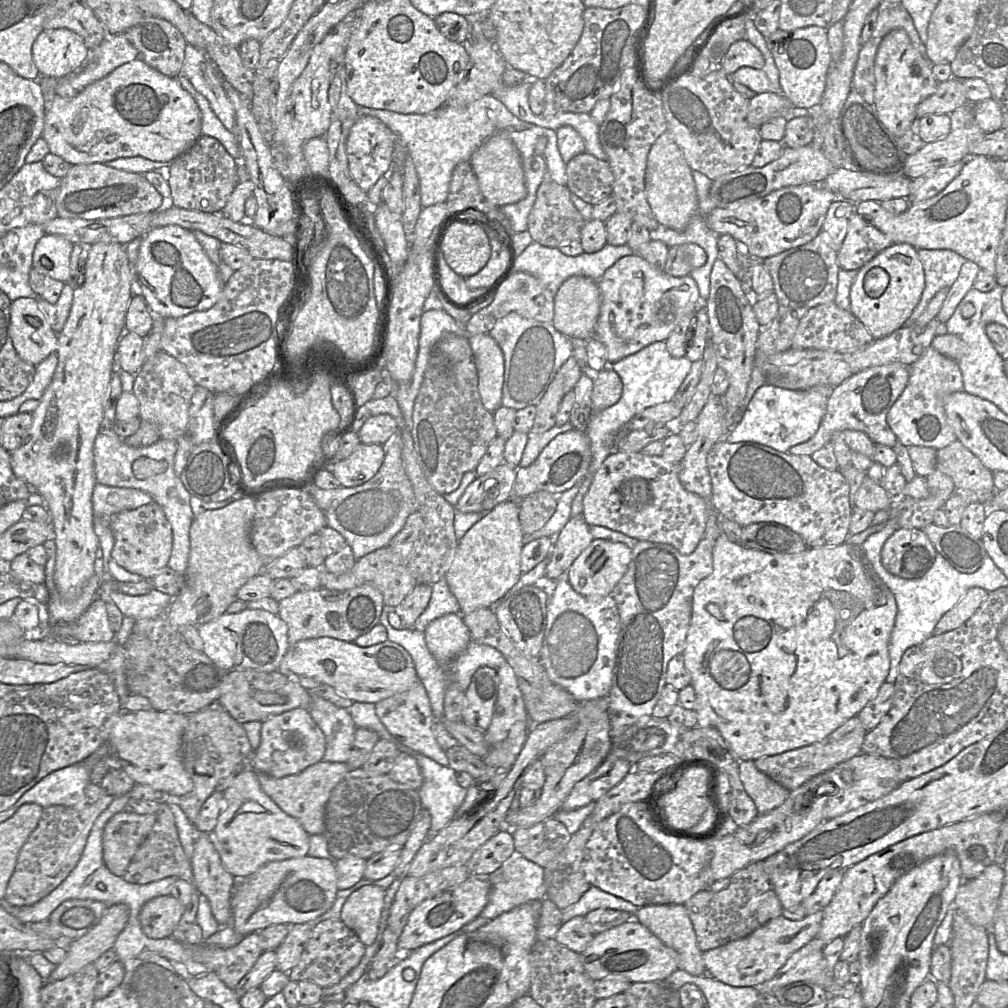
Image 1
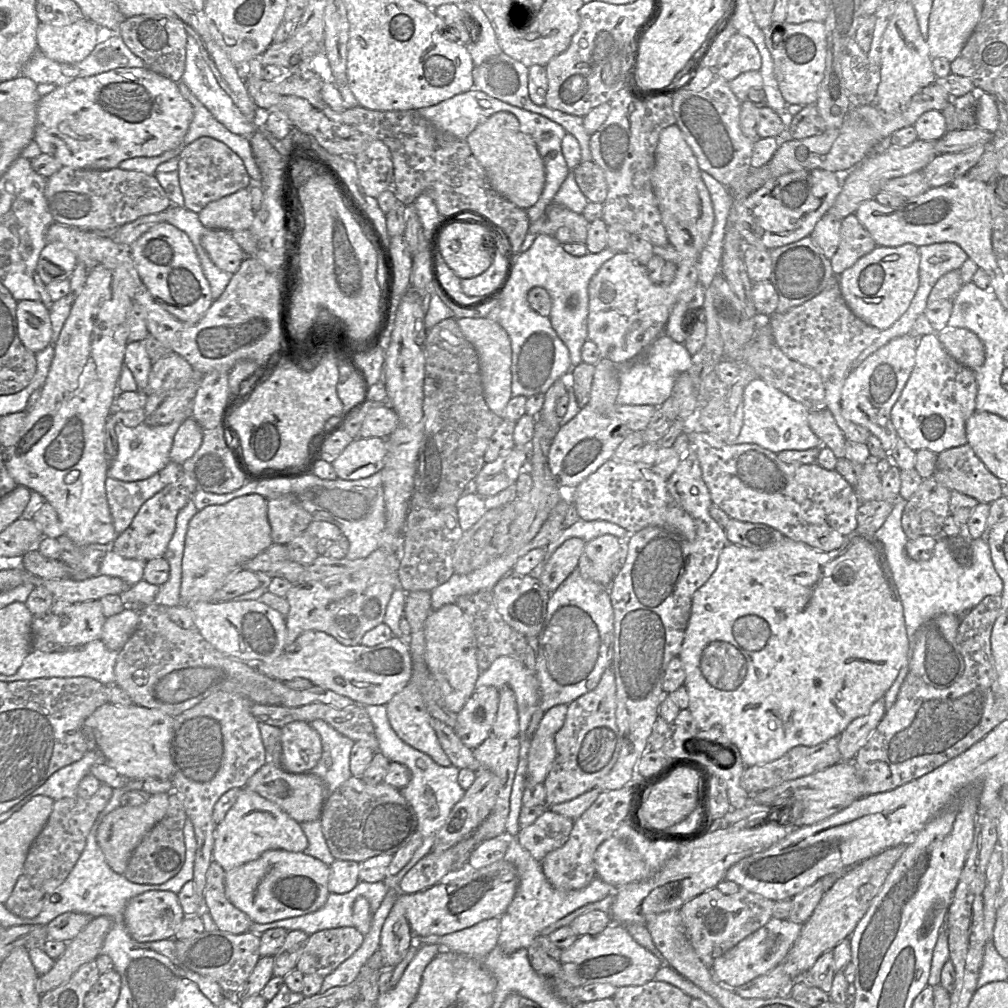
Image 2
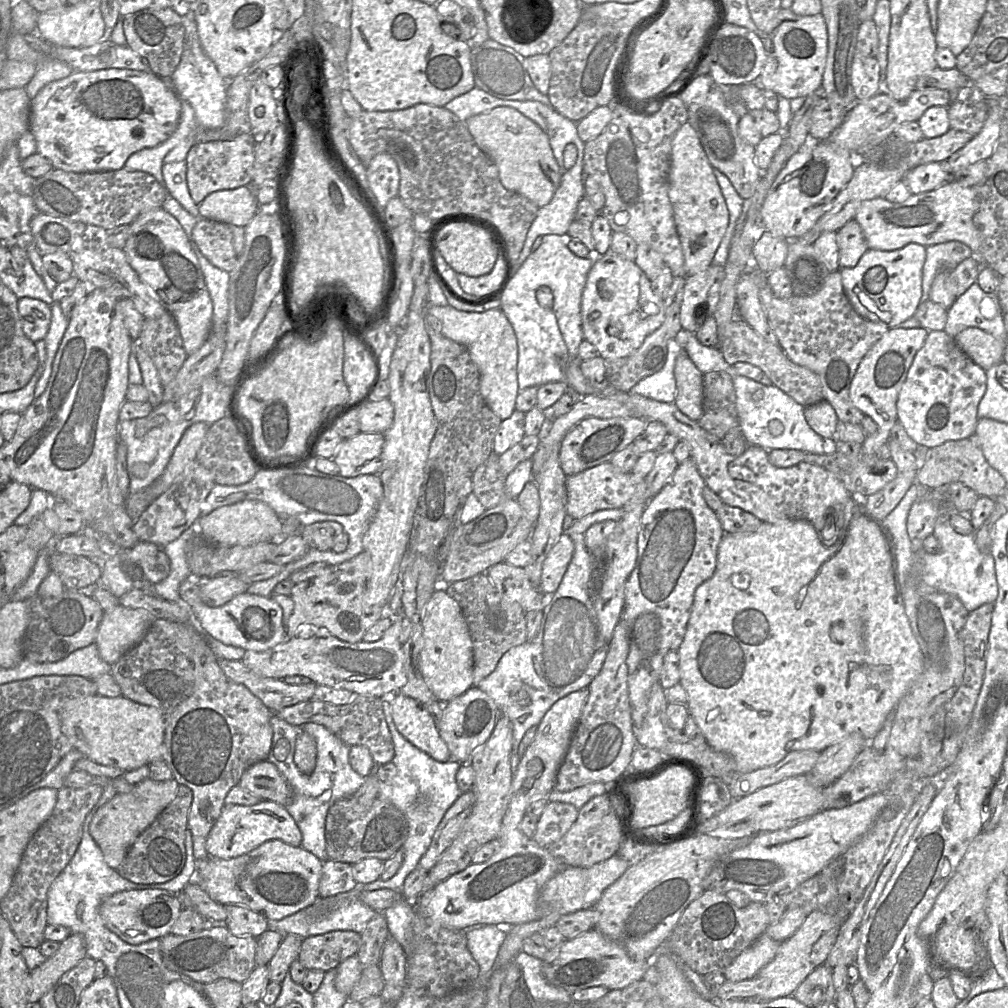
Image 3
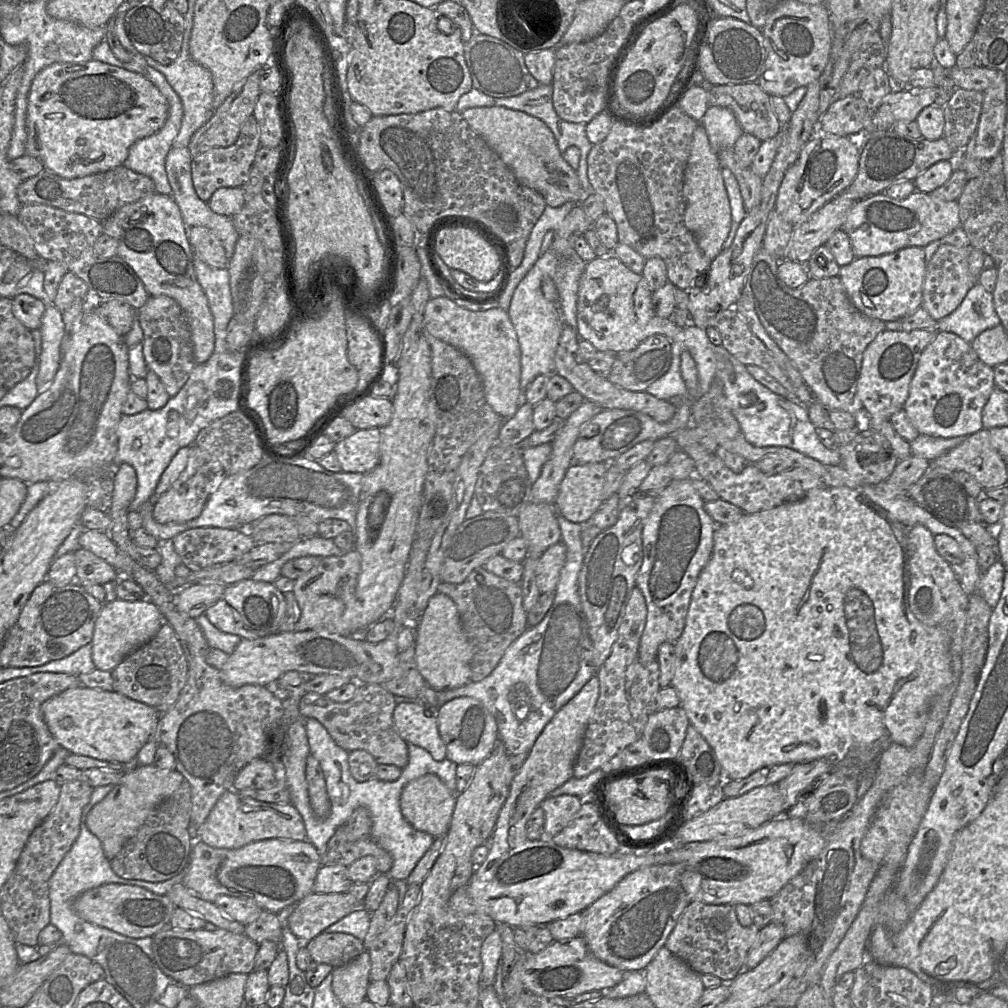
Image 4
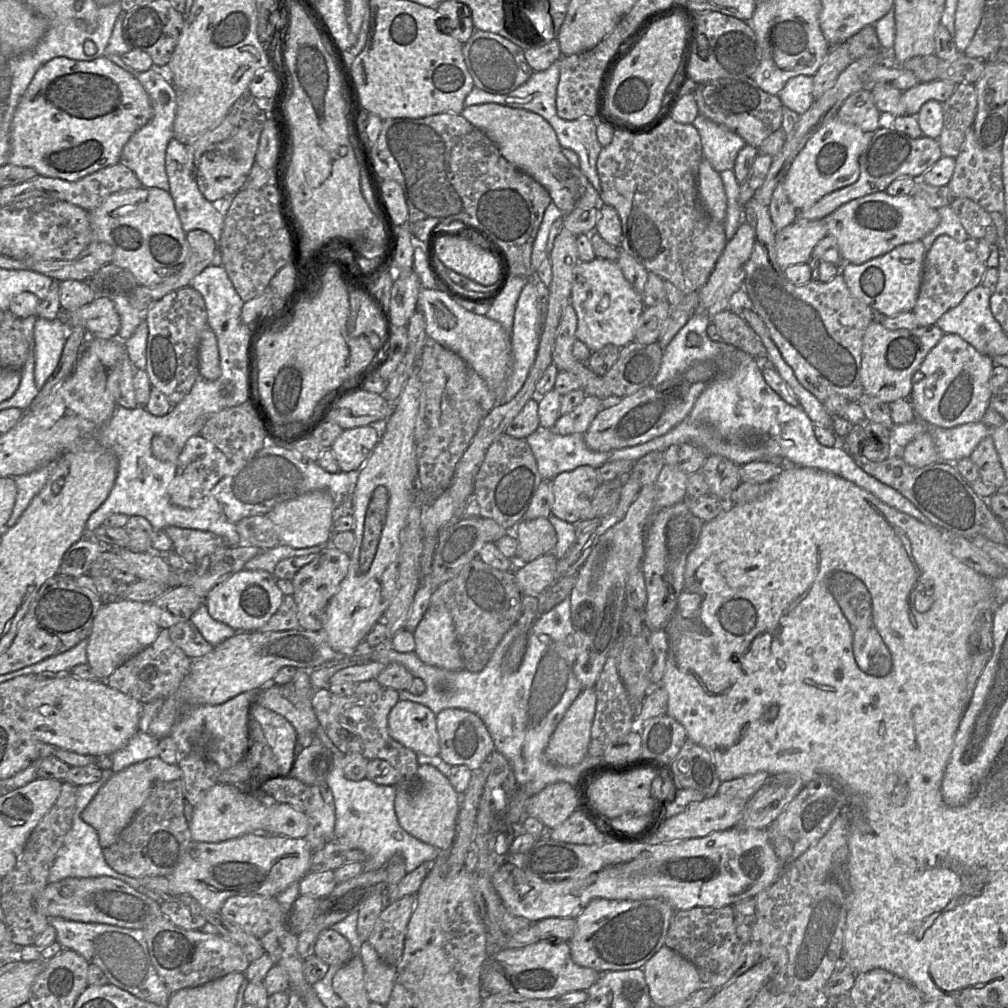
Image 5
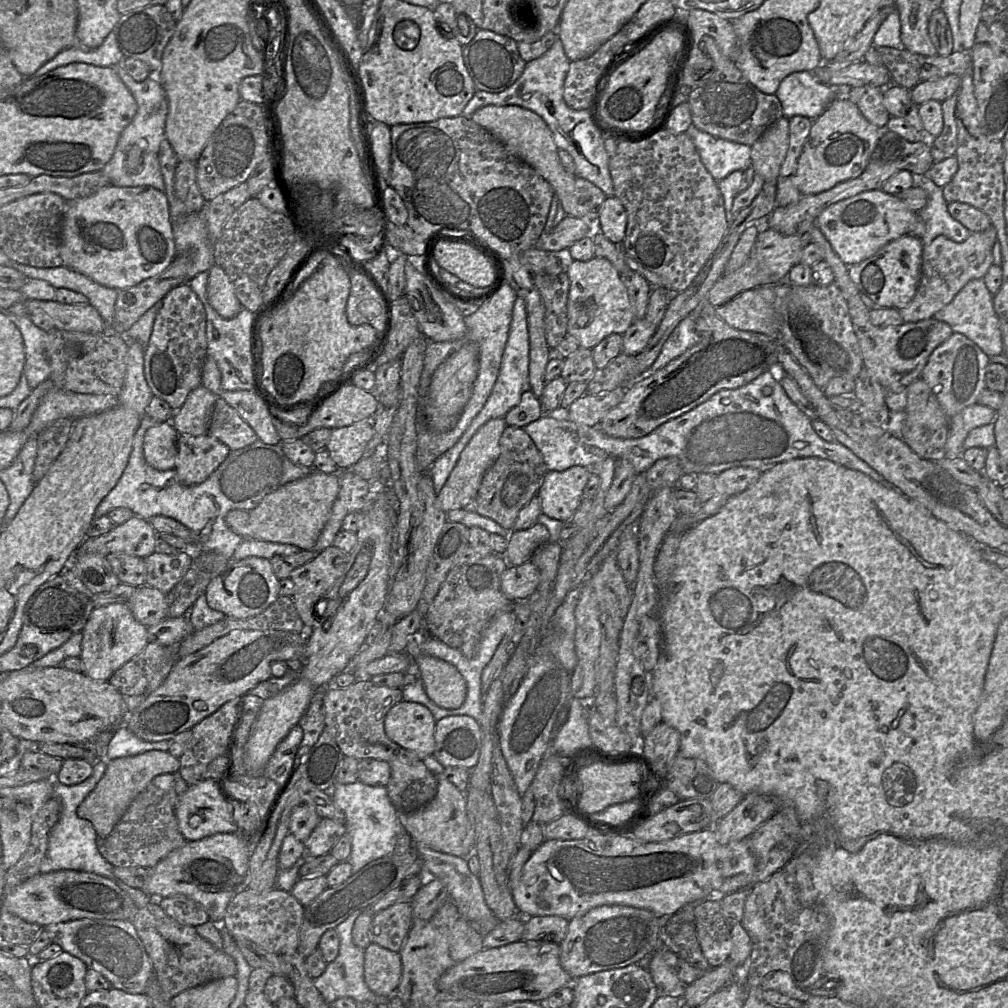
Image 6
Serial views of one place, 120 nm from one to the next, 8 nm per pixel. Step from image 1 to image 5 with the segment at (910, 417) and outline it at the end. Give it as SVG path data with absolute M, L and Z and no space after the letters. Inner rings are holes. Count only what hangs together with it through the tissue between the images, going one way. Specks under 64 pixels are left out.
M944 333L913 377L909 400L916 418L931 427L946 429L981 422L993 396L989 385L993 366L991 357L979 353L959 335Z

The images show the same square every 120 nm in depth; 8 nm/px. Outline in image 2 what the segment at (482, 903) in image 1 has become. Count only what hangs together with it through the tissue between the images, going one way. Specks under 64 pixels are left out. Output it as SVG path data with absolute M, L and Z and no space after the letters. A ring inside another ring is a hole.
M502 859L500 861L497 861L491 865L488 865L486 867L483 867L481 869L465 869L464 874L461 877L458 878L444 878L439 883L414 894L402 894L400 893L398 897L400 896L400 900L402 902L402 905L405 908L406 911L406 917L408 919L410 929L415 937L426 937L430 935L446 935L458 930L462 930L464 928L468 928L470 926L473 926L477 924L478 922L494 917L501 917L504 912L507 910L509 904L513 900L516 890L518 886L518 874L517 870L514 867L512 863L509 861L506 861L505 859Z

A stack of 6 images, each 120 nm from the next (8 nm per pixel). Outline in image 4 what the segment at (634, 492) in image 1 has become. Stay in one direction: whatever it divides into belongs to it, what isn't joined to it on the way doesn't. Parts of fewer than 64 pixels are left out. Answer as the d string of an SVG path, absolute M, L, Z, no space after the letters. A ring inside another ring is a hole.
M607 463L572 464L559 486L555 507L558 515L584 525L602 507Z

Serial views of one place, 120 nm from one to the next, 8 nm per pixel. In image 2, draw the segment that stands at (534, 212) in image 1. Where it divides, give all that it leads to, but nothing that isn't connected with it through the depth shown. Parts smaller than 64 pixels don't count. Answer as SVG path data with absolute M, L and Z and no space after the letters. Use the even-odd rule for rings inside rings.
M552 202L547 206L544 215L545 222L541 227L541 234L552 236L562 245L585 244L590 222L582 214Z

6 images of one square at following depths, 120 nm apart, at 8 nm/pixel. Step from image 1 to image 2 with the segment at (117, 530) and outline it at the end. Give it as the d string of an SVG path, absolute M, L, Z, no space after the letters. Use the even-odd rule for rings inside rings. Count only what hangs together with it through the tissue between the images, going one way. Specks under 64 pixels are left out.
M181 465L177 480L141 506L130 526L112 543L112 551L123 558L141 560L145 563L165 557L168 545L175 533L177 514L190 500L193 500L196 490L195 480L183 472Z

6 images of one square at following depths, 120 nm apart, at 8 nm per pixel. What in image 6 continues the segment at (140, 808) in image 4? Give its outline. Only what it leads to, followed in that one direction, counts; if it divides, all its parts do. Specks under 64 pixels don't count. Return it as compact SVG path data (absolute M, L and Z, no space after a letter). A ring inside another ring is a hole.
M150 750L135 756L116 758L107 761L103 777L77 808L77 815L93 825L99 838L107 837L120 821L131 802L141 793L150 781L161 774L174 774L179 771L180 760L168 751Z

